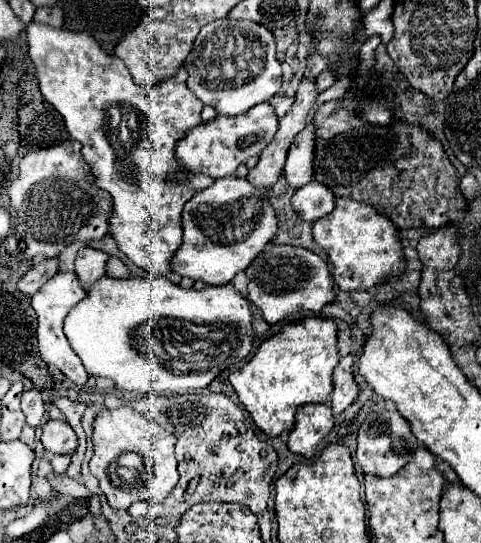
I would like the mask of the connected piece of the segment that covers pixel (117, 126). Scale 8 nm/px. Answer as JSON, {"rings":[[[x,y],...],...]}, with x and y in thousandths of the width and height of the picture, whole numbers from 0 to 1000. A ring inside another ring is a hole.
{"rings":[[[67,41],[54,50],[54,66],[62,110],[75,122],[75,144],[87,177],[129,210],[146,250],[170,262],[168,284],[187,302],[200,324],[200,339],[212,350],[229,354],[237,368],[229,427],[241,438],[245,457],[283,490],[345,508],[349,501],[358,501],[353,479],[366,457],[374,457],[378,449],[378,420],[374,420],[378,383],[395,368],[395,361],[407,357],[399,343],[387,343],[374,331],[362,331],[362,339],[349,343],[349,331],[362,317],[395,320],[383,309],[383,302],[374,306],[374,295],[366,295],[366,262],[378,258],[395,236],[424,228],[424,221],[416,217],[424,192],[387,158],[391,144],[387,125],[374,122],[374,129],[349,147],[324,151],[316,158],[287,158],[274,147],[262,118],[245,103],[220,99],[208,77],[195,74],[183,59],[150,59]]]}

